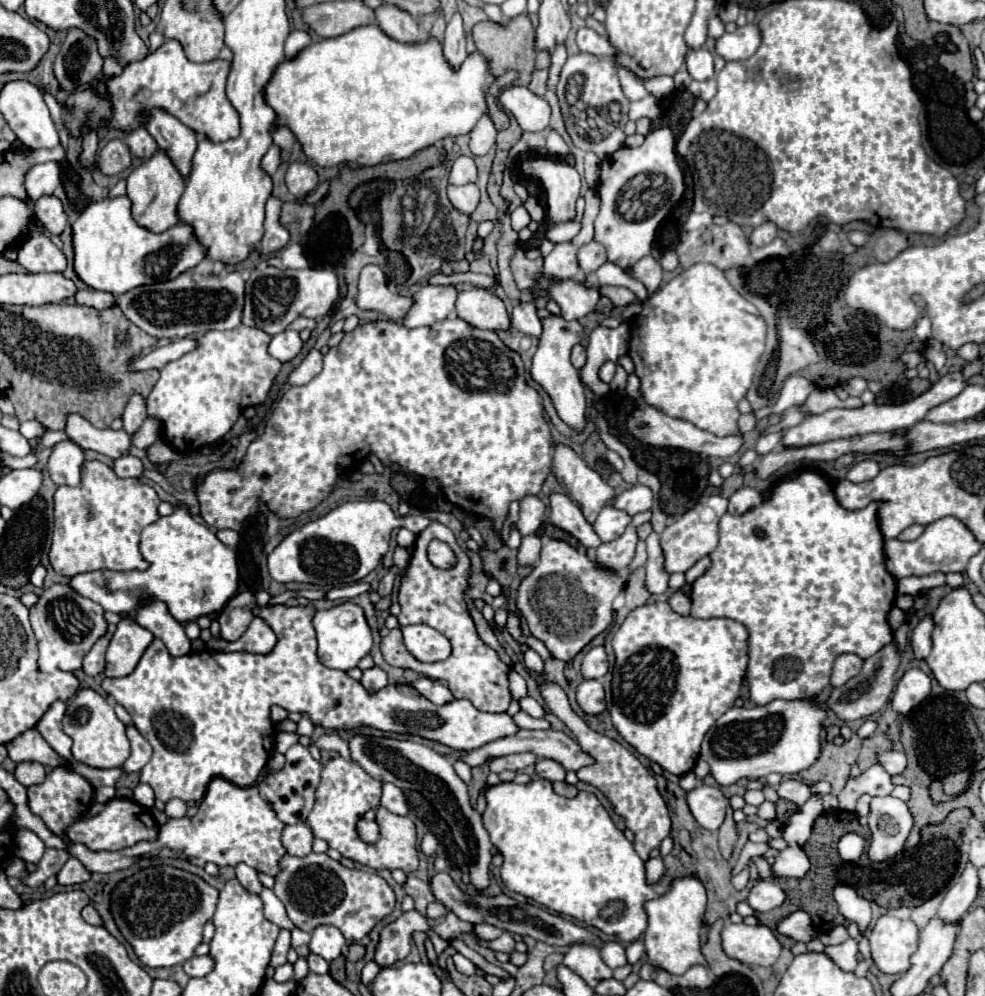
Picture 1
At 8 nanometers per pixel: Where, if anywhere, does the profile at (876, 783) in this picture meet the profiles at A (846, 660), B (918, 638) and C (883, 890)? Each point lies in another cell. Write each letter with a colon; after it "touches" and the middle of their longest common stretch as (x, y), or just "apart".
A: apart
B: apart
C: touches (845, 810)

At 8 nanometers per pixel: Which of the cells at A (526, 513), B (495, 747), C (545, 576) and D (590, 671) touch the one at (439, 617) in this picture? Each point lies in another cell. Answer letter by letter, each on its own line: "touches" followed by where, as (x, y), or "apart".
A: apart
B: apart
C: apart
D: apart

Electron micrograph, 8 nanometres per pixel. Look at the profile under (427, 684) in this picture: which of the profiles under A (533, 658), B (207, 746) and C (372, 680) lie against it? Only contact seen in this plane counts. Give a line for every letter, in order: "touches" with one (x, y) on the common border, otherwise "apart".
A: apart
B: touches (429, 699)
C: apart

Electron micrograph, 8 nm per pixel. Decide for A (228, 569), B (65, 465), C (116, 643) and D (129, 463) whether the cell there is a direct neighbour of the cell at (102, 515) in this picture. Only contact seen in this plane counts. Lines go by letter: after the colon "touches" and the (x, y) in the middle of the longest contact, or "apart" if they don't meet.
A: touches (124, 571)
B: touches (80, 478)
C: apart
D: touches (123, 477)

